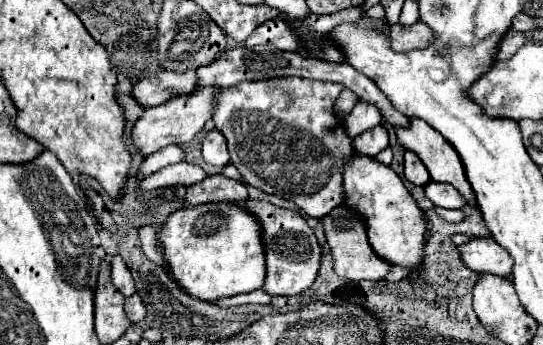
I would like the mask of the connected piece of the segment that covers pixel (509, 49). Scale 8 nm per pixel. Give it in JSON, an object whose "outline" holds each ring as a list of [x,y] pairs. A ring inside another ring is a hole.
{"outline":[[[512,29],[512,33],[504,35],[504,39],[502,39],[500,47],[498,47],[498,55],[496,55],[496,59],[508,59],[508,57],[512,57],[524,43],[526,43],[524,33]]]}

